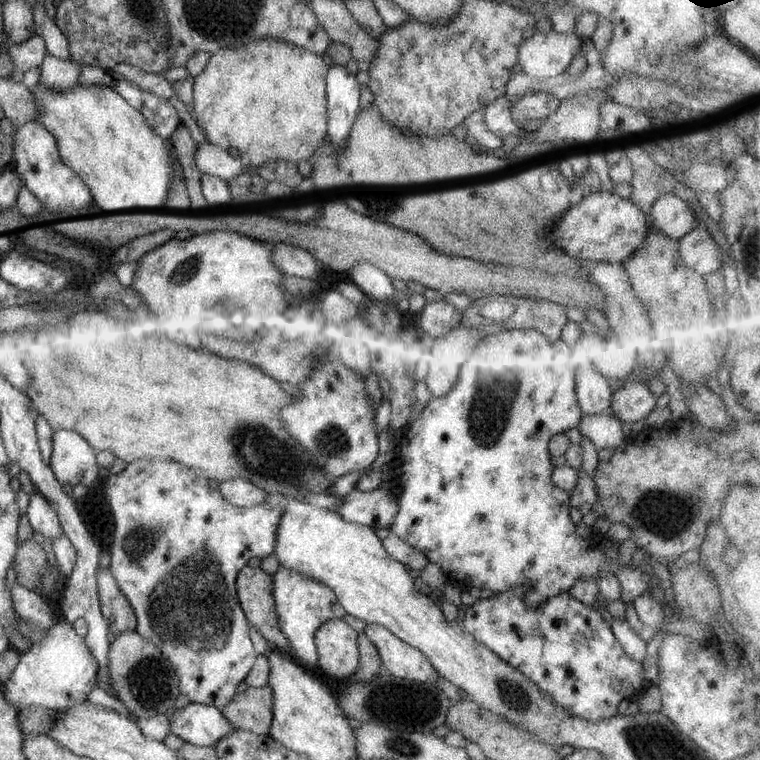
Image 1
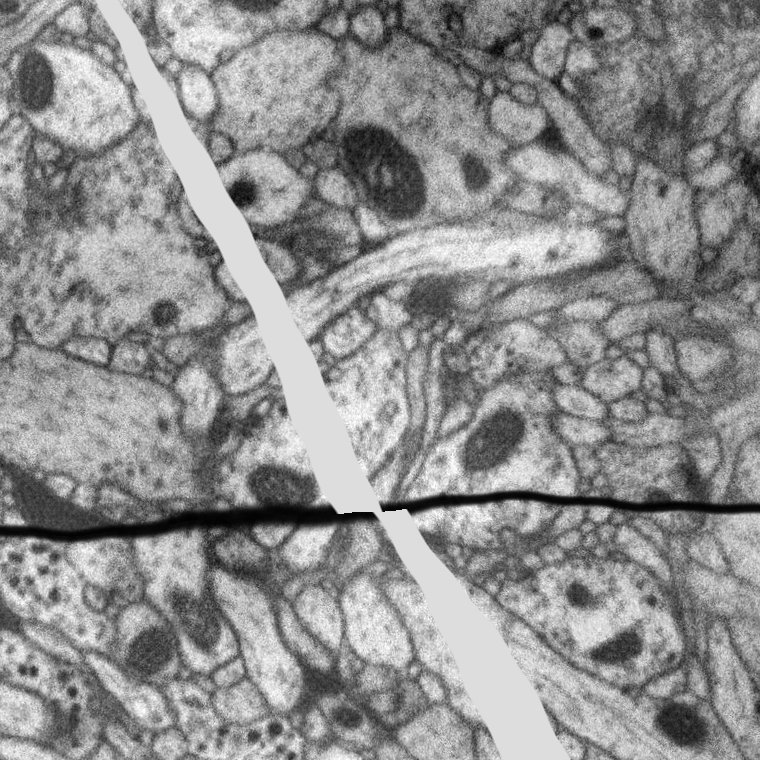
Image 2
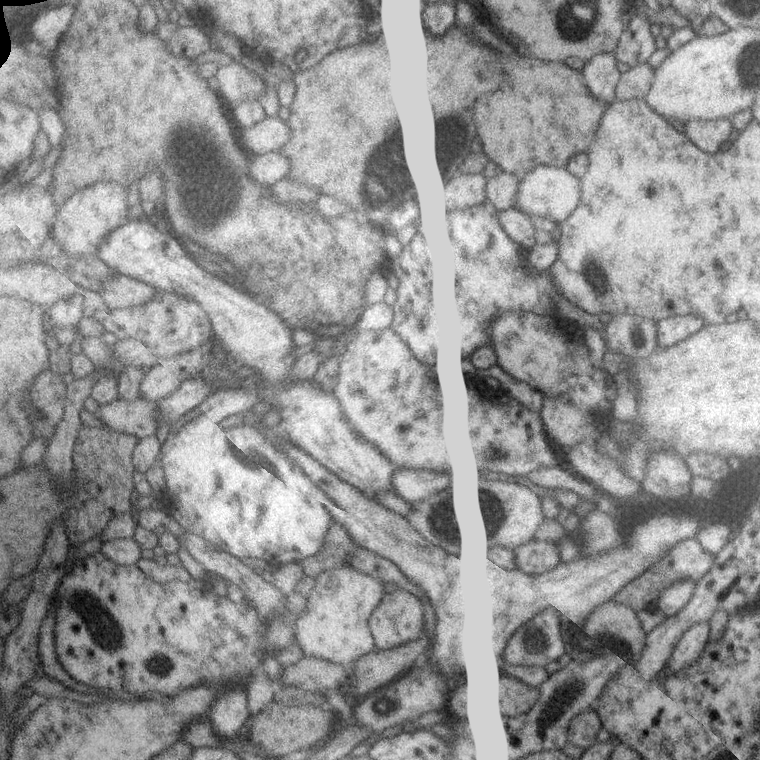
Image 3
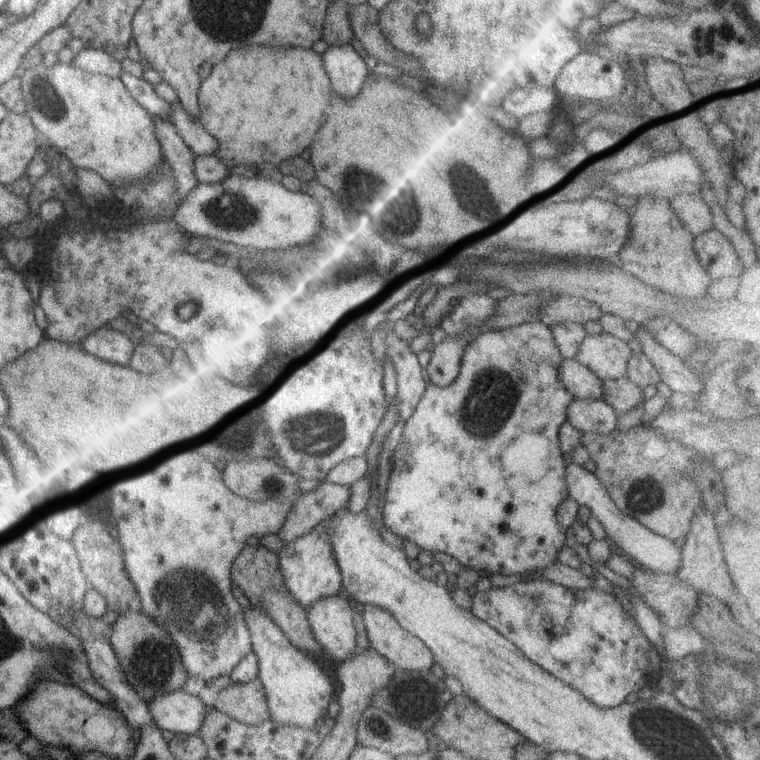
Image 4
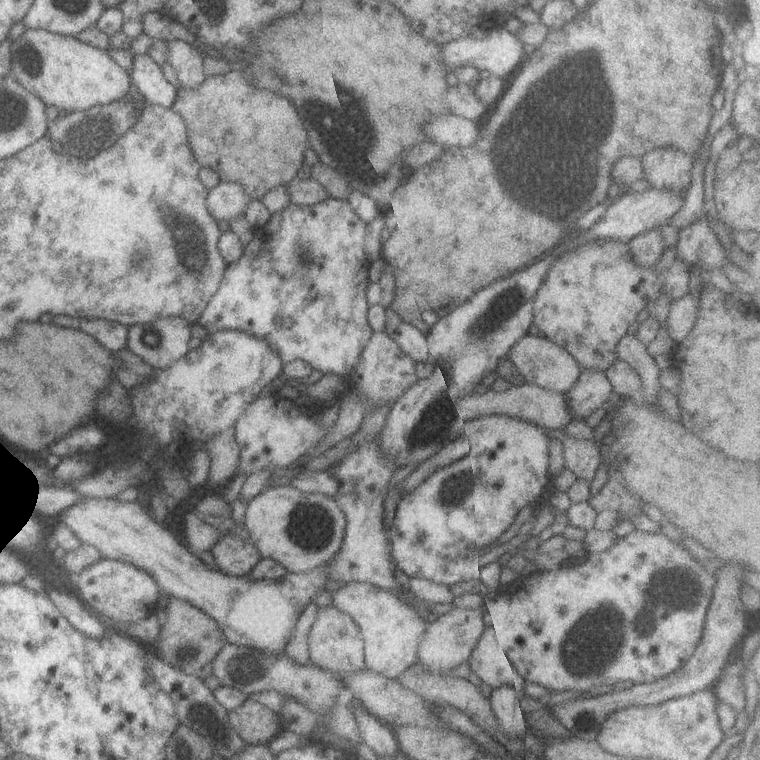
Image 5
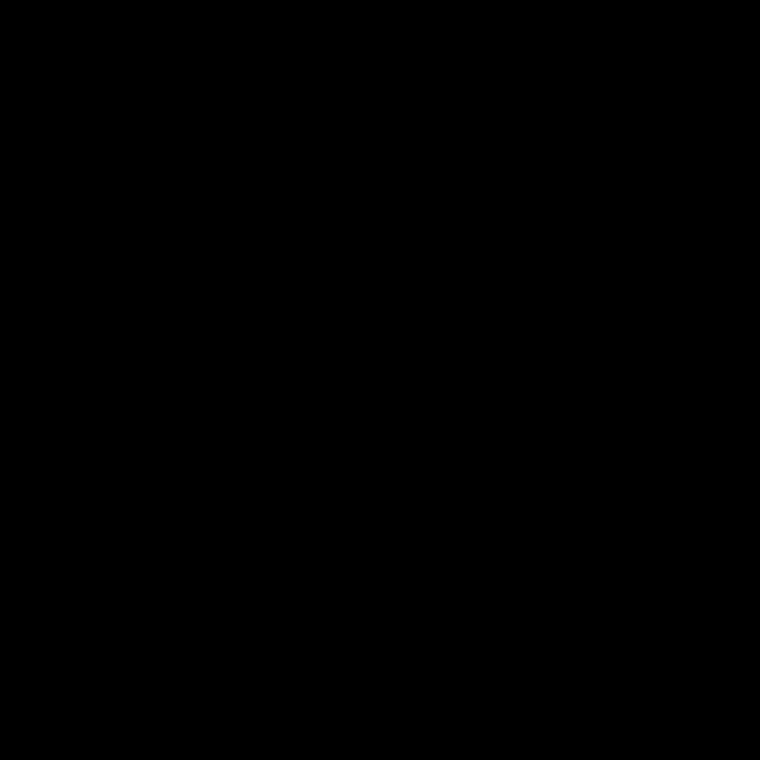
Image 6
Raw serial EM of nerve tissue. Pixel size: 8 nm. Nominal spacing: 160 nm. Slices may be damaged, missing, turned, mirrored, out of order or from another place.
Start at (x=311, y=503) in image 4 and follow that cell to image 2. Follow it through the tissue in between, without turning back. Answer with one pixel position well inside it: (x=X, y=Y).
(x=271, y=531)

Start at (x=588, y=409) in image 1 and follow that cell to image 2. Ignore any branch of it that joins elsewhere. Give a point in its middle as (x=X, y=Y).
(x=574, y=400)

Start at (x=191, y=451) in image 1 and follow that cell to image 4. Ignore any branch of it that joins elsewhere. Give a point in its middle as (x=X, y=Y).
(x=157, y=427)

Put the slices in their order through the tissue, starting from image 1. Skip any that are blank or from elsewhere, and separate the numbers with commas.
1, 4, 2, 3, 5

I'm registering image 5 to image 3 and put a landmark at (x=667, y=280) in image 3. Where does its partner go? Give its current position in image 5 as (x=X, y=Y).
(x=119, y=287)

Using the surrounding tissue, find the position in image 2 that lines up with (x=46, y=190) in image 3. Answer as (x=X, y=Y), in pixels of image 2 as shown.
(x=721, y=180)

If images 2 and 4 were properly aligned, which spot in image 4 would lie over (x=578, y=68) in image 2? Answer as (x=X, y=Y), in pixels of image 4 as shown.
(x=568, y=80)

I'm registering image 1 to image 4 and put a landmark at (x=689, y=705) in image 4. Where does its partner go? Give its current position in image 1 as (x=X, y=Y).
(x=692, y=711)

